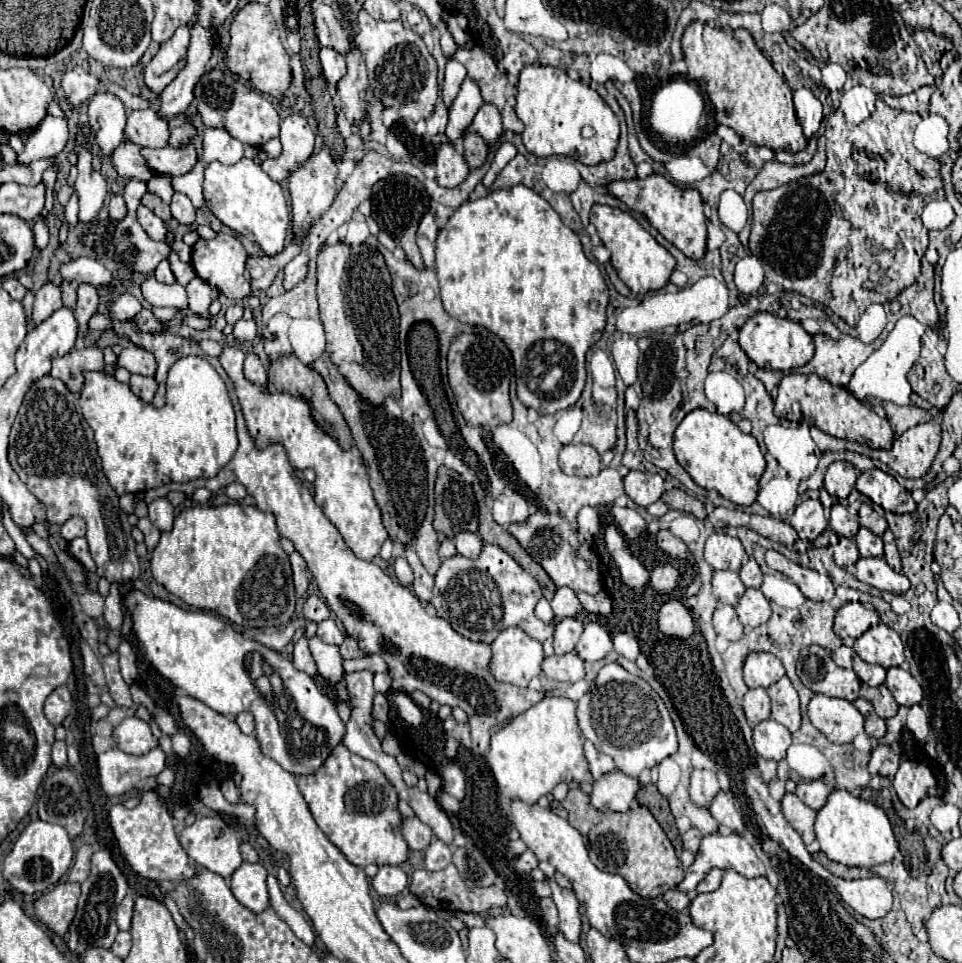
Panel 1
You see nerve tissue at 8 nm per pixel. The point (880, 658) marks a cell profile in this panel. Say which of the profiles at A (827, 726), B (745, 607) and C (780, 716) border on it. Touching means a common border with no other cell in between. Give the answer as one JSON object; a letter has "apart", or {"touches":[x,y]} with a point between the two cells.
{"A":"apart","B":"apart","C":"apart"}

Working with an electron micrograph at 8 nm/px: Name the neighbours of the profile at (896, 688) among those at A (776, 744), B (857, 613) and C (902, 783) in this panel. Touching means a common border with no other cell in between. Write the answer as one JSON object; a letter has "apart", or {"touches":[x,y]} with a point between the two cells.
{"A":"apart","B":"apart","C":"apart"}

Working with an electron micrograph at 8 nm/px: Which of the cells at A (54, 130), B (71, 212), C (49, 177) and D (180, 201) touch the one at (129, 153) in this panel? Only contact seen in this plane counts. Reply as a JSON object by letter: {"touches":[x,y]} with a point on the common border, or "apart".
{"A":"apart","B":"apart","C":"apart","D":"apart"}

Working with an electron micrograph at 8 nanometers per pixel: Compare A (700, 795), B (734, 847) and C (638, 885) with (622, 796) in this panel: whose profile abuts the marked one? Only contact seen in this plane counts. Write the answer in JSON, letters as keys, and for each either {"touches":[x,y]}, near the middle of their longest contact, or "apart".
{"A":"apart","B":"apart","C":{"touches":[606,811]}}

